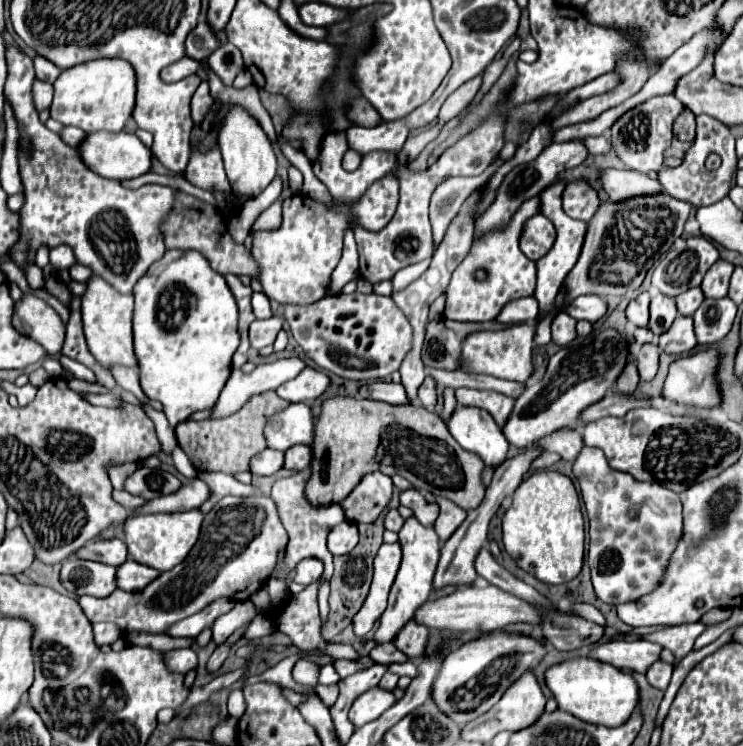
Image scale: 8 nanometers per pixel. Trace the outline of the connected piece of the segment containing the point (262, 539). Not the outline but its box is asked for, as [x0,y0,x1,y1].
[80,496,286,634]

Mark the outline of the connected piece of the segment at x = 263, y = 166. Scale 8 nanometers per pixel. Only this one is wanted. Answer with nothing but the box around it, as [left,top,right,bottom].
[218,104,276,200]

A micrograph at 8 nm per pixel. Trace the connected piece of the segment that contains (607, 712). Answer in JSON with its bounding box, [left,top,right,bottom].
[544,658,638,726]

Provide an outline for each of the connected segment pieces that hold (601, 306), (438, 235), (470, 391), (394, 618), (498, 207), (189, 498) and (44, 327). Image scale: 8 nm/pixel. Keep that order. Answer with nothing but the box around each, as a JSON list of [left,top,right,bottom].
[[566,294,606,322],[430,158,503,253],[456,388,512,424],[374,518,440,644],[474,138,590,234],[134,478,212,514],[14,294,66,354]]

